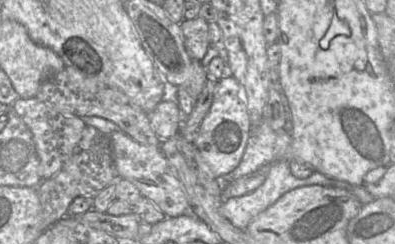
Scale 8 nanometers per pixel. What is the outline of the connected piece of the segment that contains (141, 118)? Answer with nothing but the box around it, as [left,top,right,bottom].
[36,67,162,148]

